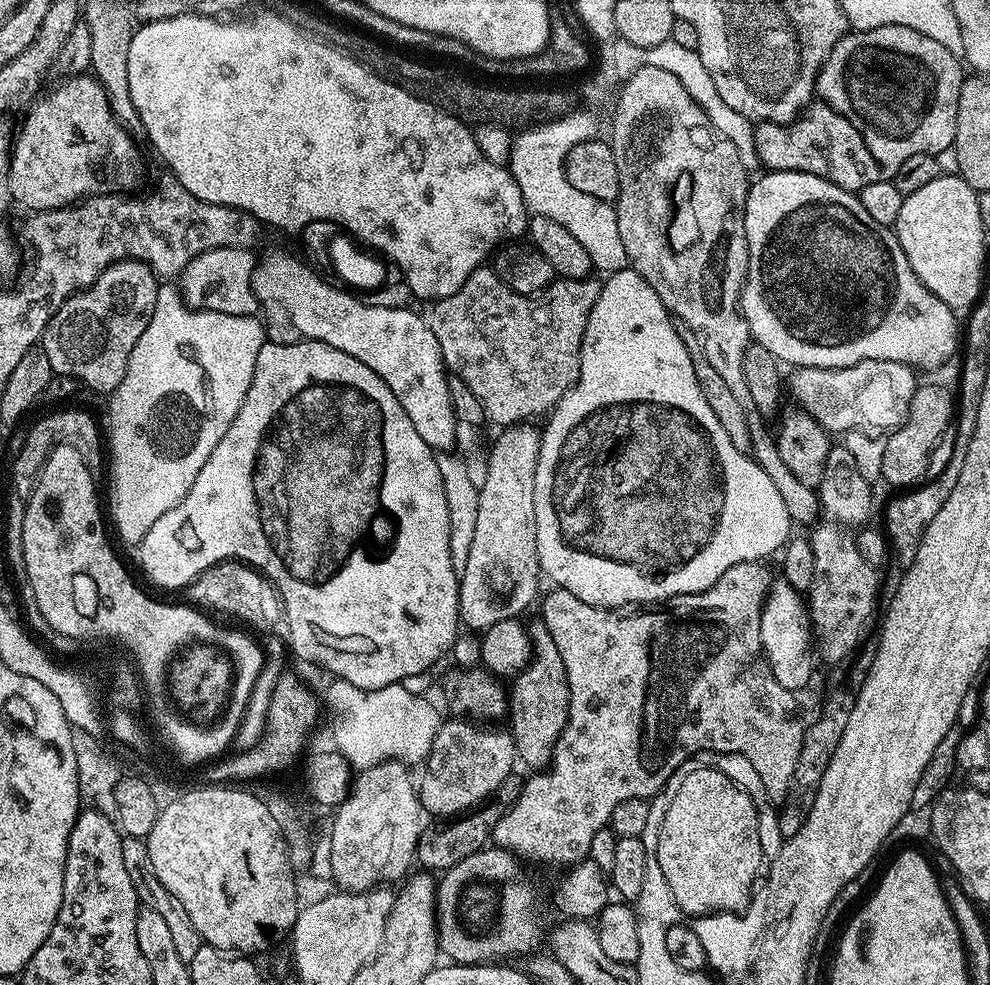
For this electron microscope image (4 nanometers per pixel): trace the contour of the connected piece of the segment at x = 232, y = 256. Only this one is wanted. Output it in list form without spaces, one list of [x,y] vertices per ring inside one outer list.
[[[219,248],[198,254],[190,266],[186,266],[178,277],[178,287],[187,307],[205,312],[221,312],[235,316],[256,316],[258,303],[252,275],[256,269],[257,257],[247,248]]]

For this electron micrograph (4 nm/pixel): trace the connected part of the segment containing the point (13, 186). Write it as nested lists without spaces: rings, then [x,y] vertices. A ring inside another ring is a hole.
[[[77,74],[59,81],[57,88],[52,88],[32,109],[28,112],[28,117],[20,124],[20,133],[15,133],[12,142],[12,159],[8,162],[8,177],[10,178],[10,190],[12,199],[18,205],[28,208],[32,212],[45,212],[51,208],[67,208],[75,205],[77,202],[90,196],[103,196],[105,194],[128,194],[133,190],[139,189],[140,175],[144,172],[144,160],[140,157],[140,152],[136,149],[136,144],[132,141],[133,133],[125,128],[119,120],[116,119],[112,108],[108,105],[105,98],[104,88],[88,74]]]

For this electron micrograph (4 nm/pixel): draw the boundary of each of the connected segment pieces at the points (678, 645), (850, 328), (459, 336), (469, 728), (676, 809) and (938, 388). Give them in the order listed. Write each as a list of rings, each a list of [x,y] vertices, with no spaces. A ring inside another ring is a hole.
[[[759,560],[738,562],[738,566],[730,566],[714,586],[701,592],[674,596],[659,606],[636,606],[623,608],[599,608],[590,606],[590,602],[582,602],[582,598],[574,598],[570,590],[553,587],[552,593],[539,605],[539,615],[544,621],[546,630],[550,630],[550,638],[554,638],[554,646],[558,646],[558,654],[562,654],[562,666],[566,666],[566,678],[570,686],[570,710],[568,721],[552,751],[552,761],[547,768],[536,770],[524,781],[524,788],[508,811],[493,826],[491,843],[507,852],[515,853],[525,861],[537,860],[540,864],[579,864],[590,852],[591,839],[598,834],[612,819],[614,806],[618,802],[626,802],[626,798],[648,800],[665,786],[667,780],[680,766],[689,763],[695,754],[703,752],[729,752],[742,754],[754,764],[758,775],[765,786],[765,794],[773,805],[783,805],[784,799],[794,778],[794,770],[798,770],[798,754],[802,754],[802,738],[804,737],[805,721],[800,721],[796,713],[797,697],[774,678],[774,670],[770,670],[768,659],[764,656],[762,646],[762,610],[764,599],[768,597],[768,589],[774,583],[774,576],[768,573],[767,563]]]
[[[768,170],[763,174],[765,176],[762,177],[761,180],[753,179],[751,181],[748,197],[746,198],[746,206],[744,207],[744,225],[746,226],[746,242],[748,243],[748,277],[744,279],[744,290],[740,294],[740,311],[744,313],[751,339],[755,341],[755,343],[766,346],[766,350],[770,350],[770,354],[774,354],[776,359],[783,362],[785,365],[792,364],[791,366],[795,366],[796,368],[845,368],[846,366],[854,366],[863,360],[889,360],[890,362],[902,362],[917,370],[923,370],[923,368],[936,368],[939,364],[946,363],[955,352],[957,355],[957,313],[950,306],[946,306],[946,302],[942,302],[937,296],[930,294],[930,290],[926,290],[926,286],[922,286],[918,274],[914,274],[914,270],[910,266],[910,262],[898,242],[895,231],[893,231],[892,228],[882,226],[882,222],[874,222],[874,218],[870,218],[870,214],[866,214],[866,209],[863,208],[859,195],[847,192],[847,190],[840,188],[837,184],[832,184],[828,180],[823,180],[821,176],[815,176],[809,172],[774,172]]]
[[[481,266],[469,274],[454,295],[431,305],[432,316],[429,315],[427,321],[434,330],[434,338],[438,338],[445,369],[474,390],[478,402],[482,402],[485,417],[499,426],[522,424],[536,418],[532,416],[543,417],[551,413],[575,384],[580,373],[580,351],[586,322],[590,310],[594,310],[594,302],[598,302],[600,286],[601,281],[596,278],[556,278],[536,295],[523,296],[504,284],[491,267]]]
[[[468,718],[451,719],[441,723],[426,761],[428,769],[424,777],[418,780],[420,805],[429,817],[452,818],[475,809],[498,790],[518,764],[516,743],[512,741],[511,731],[504,729],[503,732],[496,728],[500,726],[473,722]]]
[[[702,764],[694,767],[691,776],[684,781],[684,784],[677,791],[675,799],[667,801],[664,809],[661,813],[663,820],[662,824],[660,824],[656,856],[658,864],[660,864],[660,869],[662,869],[662,874],[666,878],[669,897],[675,909],[677,906],[680,911],[692,916],[691,918],[709,915],[713,911],[734,912],[737,914],[746,912],[751,905],[749,892],[754,884],[753,876],[759,872],[762,862],[764,862],[763,850],[759,838],[758,809],[751,797],[737,783],[728,778],[728,776],[724,776],[716,768]]]
[[[921,383],[916,389],[914,398],[910,398],[910,410],[903,424],[891,433],[892,437],[884,440],[884,453],[882,454],[882,477],[892,484],[893,489],[908,490],[919,485],[925,479],[928,472],[928,459],[932,456],[932,451],[940,444],[940,439],[944,435],[949,435],[954,424],[954,392],[948,388],[943,388],[940,384]]]

